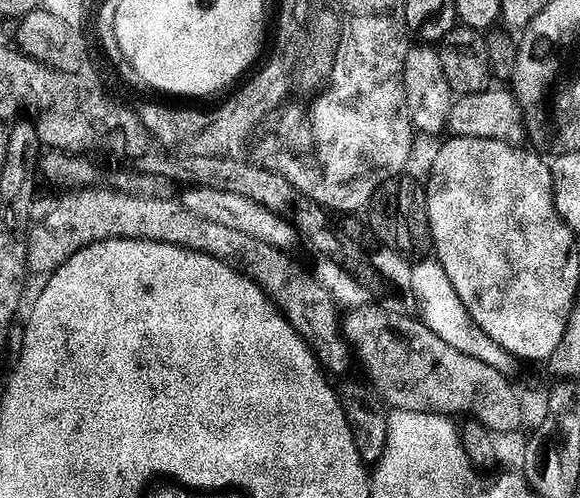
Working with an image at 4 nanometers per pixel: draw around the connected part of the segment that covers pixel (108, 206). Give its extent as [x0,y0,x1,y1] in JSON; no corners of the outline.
[28,185,350,376]

